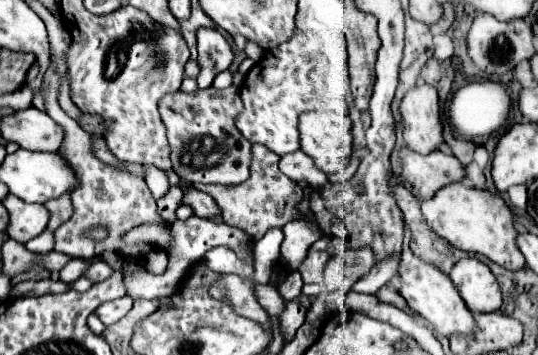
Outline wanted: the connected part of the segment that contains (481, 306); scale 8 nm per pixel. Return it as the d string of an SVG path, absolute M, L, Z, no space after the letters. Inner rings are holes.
M462 258L450 272L454 286L472 312L496 312L502 306L500 284L490 268L476 258Z

